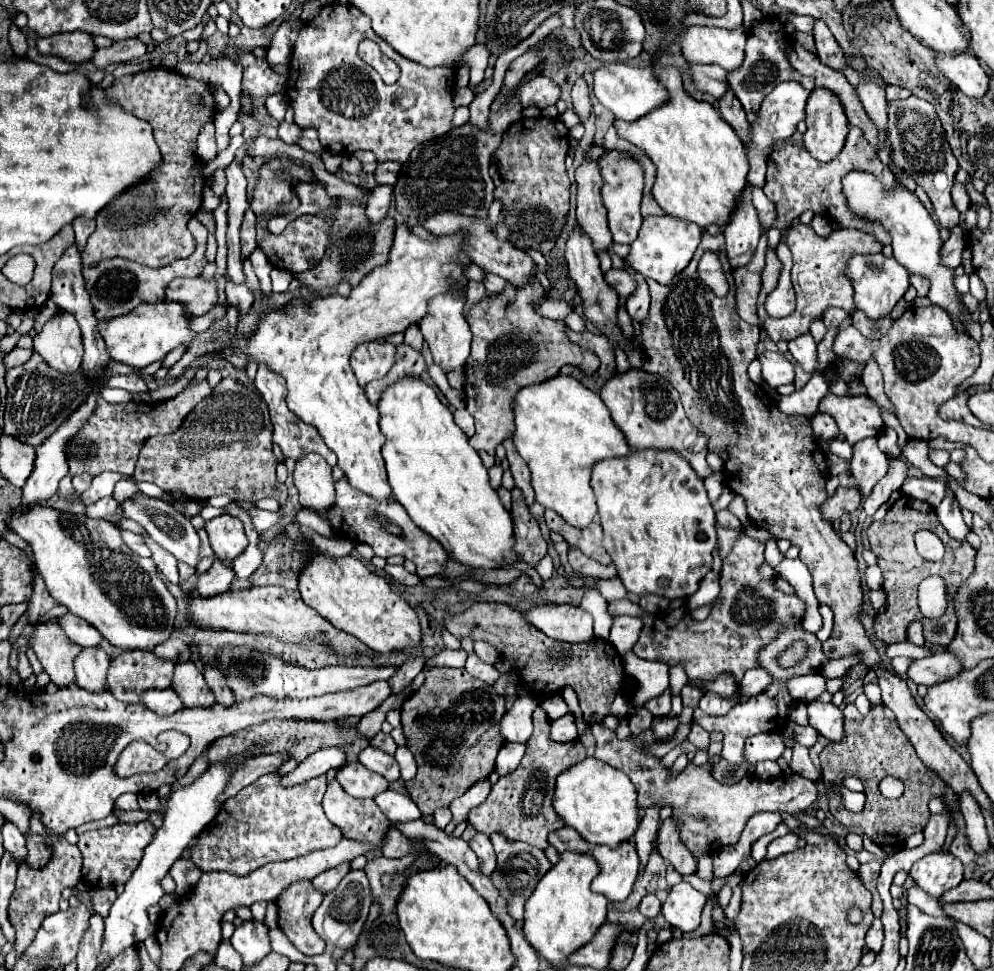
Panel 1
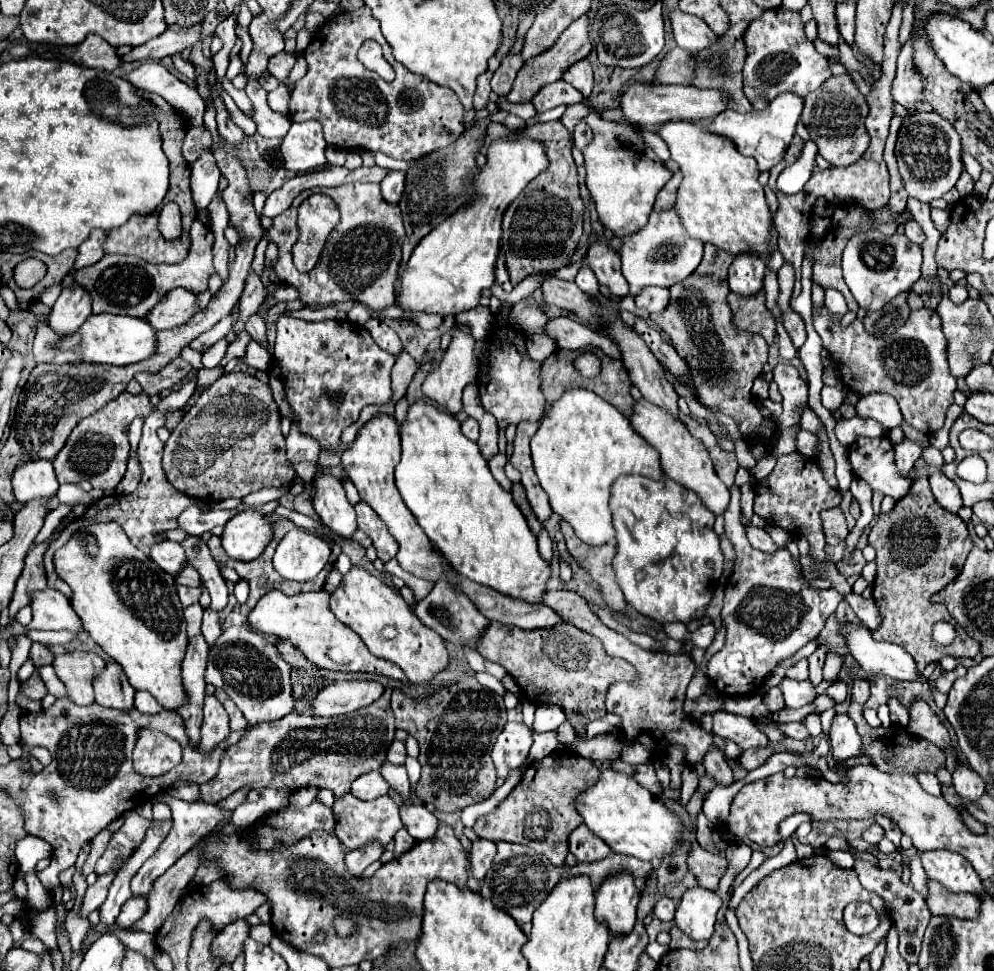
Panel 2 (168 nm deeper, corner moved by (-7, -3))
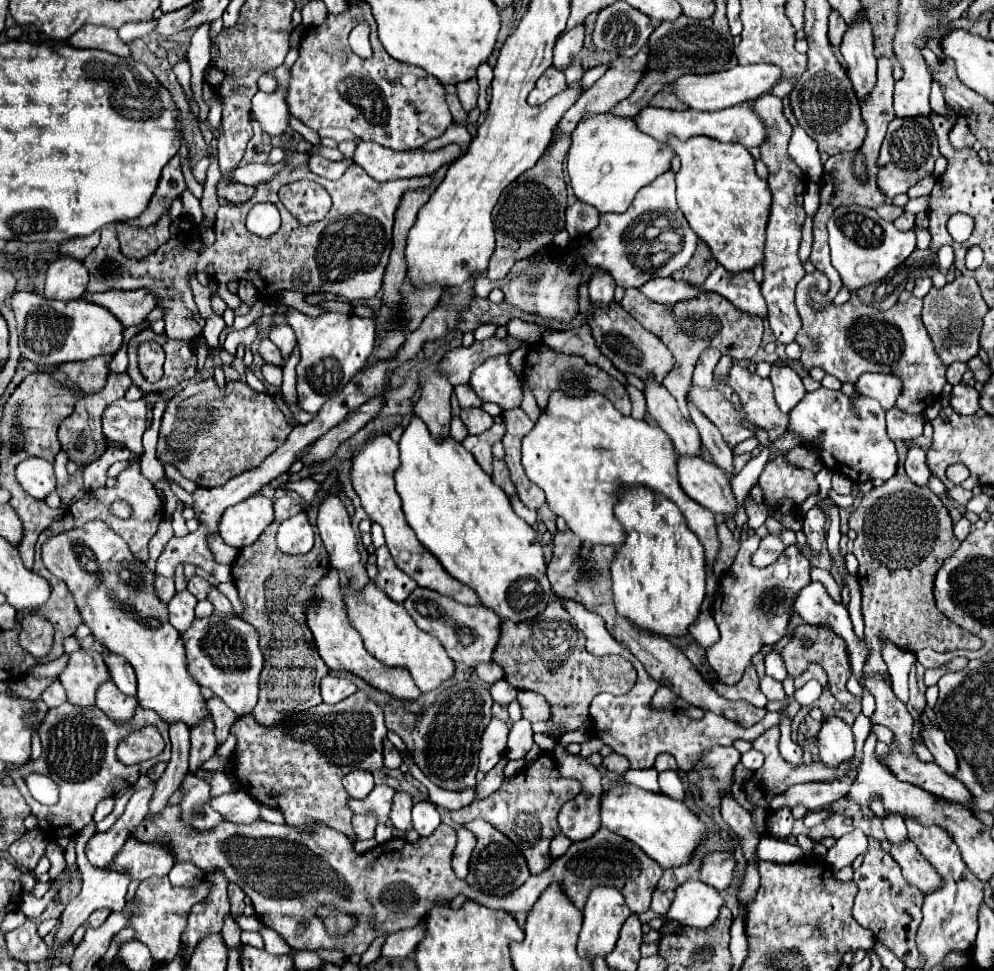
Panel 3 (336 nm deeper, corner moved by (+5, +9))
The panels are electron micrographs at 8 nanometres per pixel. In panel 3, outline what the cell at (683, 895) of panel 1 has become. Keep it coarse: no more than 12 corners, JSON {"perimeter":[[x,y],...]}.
{"perimeter":[[685,881],[665,921],[709,927],[723,897],[703,881]]}

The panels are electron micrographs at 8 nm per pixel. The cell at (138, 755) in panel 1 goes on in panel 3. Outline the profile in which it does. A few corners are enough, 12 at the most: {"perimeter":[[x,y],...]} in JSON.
{"perimeter":[[147,725],[127,735],[117,757],[135,765],[157,757],[165,741],[157,727]]}

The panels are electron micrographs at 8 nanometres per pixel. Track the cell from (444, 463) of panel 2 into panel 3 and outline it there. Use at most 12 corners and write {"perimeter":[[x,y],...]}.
{"perimeter":[[417,415],[395,489],[417,539],[483,607],[551,601],[537,531]]}

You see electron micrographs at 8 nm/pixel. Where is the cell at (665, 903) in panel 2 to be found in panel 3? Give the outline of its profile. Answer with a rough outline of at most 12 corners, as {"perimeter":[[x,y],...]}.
{"perimeter":[[659,889],[653,891],[651,911],[665,915],[669,899]]}

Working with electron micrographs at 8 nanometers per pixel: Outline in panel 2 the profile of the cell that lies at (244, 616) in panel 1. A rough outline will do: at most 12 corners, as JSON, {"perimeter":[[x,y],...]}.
{"perimeter":[[269,591],[249,613],[321,669],[409,683],[329,609],[329,591]]}

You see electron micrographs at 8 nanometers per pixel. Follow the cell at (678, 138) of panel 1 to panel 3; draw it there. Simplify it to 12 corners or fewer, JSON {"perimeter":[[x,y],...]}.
{"perimeter":[[667,139],[677,205],[731,273],[763,263],[767,181],[739,143]]}

